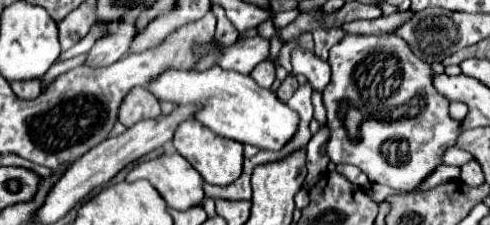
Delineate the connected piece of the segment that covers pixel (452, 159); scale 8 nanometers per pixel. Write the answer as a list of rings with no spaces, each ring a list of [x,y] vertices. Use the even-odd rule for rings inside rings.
[[[452,147],[452,151],[444,153],[444,165],[458,165],[458,167],[462,167],[462,165],[466,165],[472,159],[474,157],[468,151],[462,151],[458,147]]]

